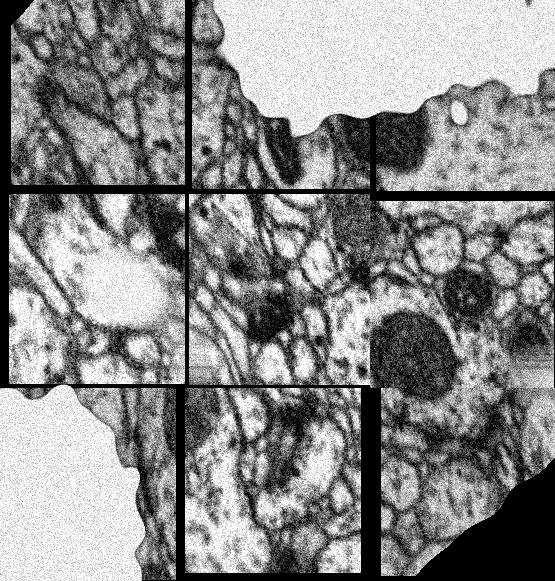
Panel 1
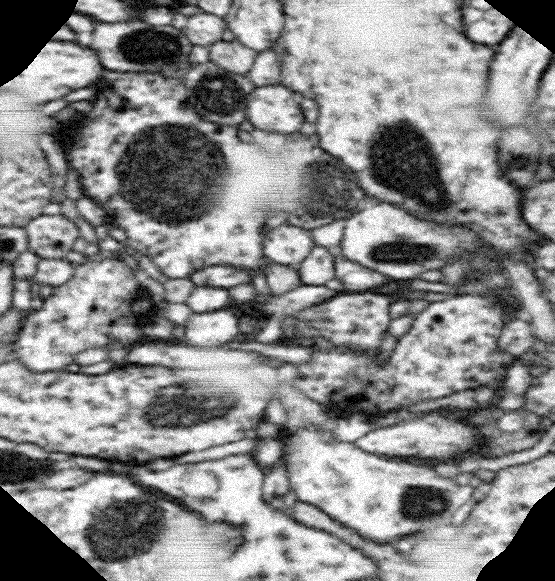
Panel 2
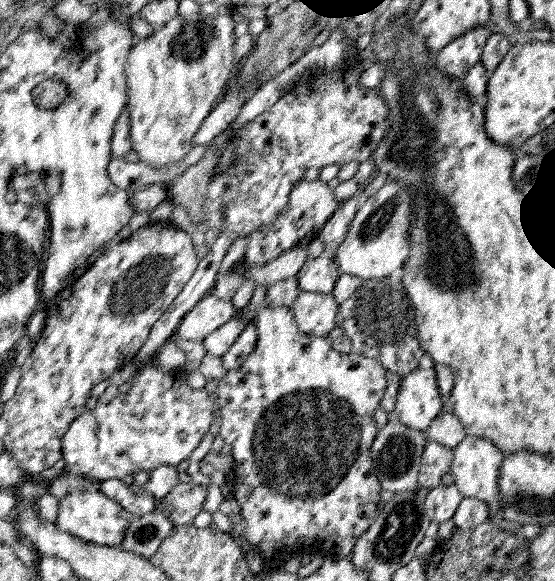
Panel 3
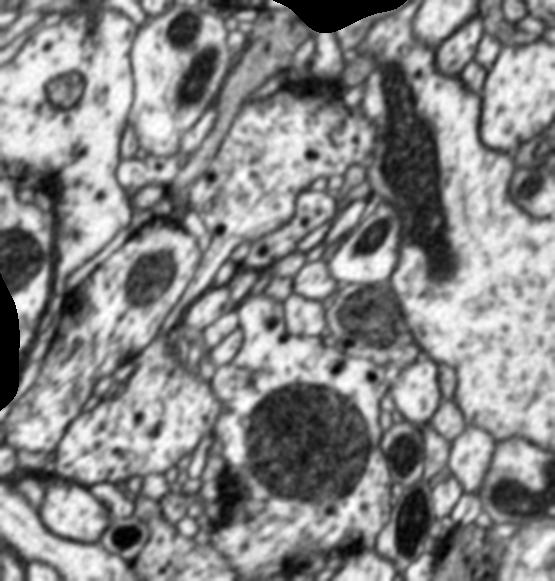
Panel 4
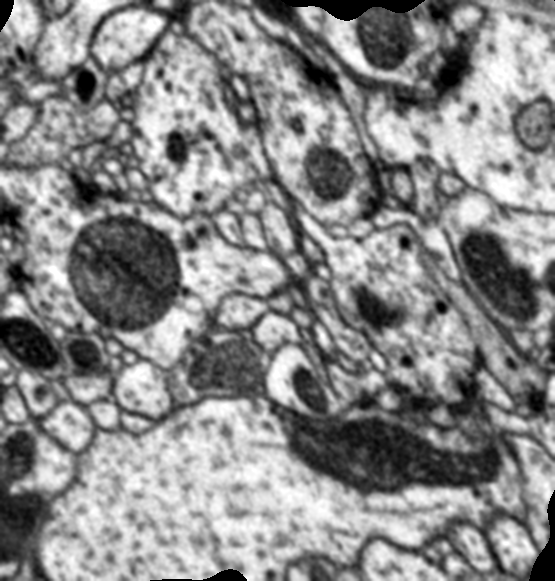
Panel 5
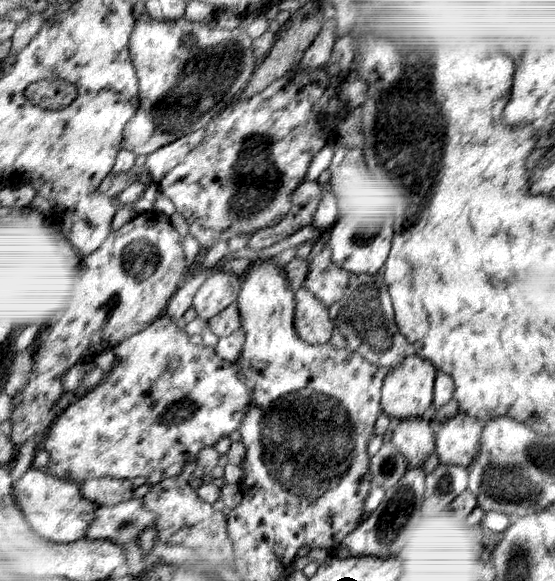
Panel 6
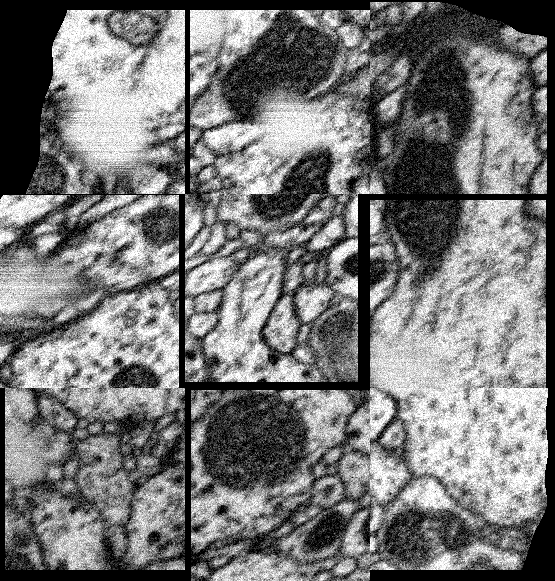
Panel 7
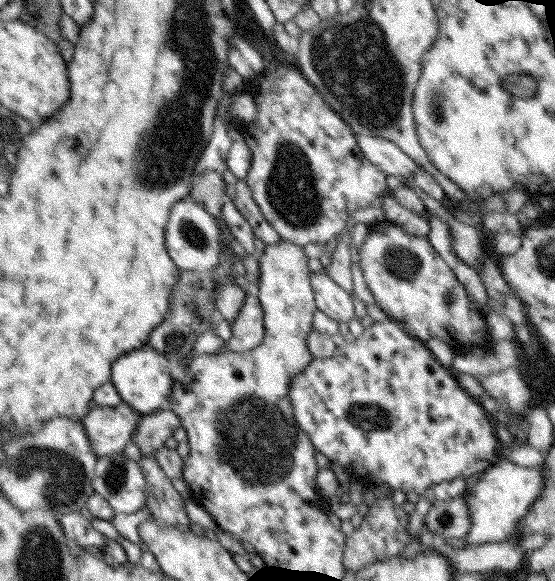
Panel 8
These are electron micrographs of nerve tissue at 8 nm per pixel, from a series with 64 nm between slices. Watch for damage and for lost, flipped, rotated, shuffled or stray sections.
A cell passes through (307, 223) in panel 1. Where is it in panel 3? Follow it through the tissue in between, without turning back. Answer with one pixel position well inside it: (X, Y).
(335, 231)

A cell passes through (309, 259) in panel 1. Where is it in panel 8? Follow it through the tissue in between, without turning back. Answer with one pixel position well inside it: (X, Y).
(247, 330)

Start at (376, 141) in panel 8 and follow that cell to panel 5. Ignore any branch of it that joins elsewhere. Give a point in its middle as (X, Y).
(433, 241)

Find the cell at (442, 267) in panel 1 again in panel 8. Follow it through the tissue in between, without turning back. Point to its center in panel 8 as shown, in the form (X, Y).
(142, 380)

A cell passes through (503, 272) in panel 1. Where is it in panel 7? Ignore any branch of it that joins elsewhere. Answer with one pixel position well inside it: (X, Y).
(358, 473)

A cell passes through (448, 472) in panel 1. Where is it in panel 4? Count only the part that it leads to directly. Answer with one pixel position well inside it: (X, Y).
(171, 559)

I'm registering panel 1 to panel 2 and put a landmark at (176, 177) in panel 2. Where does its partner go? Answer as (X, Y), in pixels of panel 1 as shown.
(406, 355)

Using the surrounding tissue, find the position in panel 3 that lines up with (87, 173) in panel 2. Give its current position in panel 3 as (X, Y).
(256, 513)

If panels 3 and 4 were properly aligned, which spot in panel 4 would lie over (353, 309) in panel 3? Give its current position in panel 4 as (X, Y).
(349, 310)

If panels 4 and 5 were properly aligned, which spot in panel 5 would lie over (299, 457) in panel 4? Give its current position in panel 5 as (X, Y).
(114, 257)

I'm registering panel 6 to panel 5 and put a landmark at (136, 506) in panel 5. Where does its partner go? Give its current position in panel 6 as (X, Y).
(518, 356)

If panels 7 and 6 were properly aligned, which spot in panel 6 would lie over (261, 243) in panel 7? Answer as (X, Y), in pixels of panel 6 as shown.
(250, 245)

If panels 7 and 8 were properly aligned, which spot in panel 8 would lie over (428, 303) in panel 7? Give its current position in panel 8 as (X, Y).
(124, 243)

